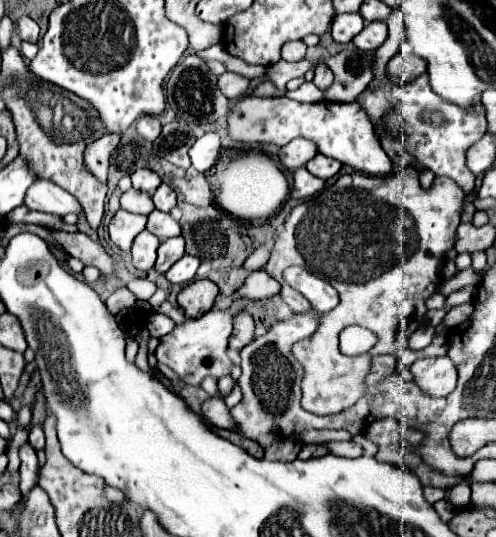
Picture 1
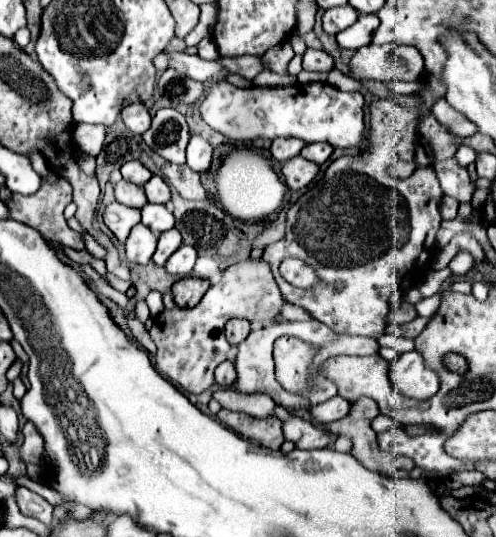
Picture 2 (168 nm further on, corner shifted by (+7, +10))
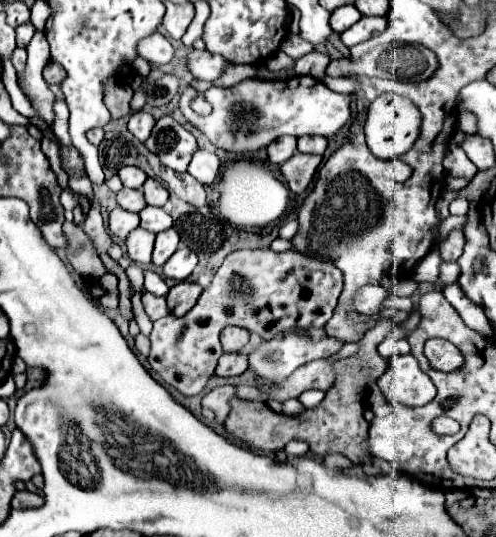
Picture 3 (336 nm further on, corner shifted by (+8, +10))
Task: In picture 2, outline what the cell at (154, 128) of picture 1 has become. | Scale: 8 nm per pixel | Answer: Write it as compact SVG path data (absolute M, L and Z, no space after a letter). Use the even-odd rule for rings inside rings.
M132 103L132 105L124 107L120 117L122 117L124 125L136 135L142 135L150 129L150 113L144 103Z

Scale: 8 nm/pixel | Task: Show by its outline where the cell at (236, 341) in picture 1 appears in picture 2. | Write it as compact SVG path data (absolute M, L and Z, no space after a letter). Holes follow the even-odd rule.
M230 319L226 323L226 339L230 345L238 345L248 337L250 333L250 323L246 319Z

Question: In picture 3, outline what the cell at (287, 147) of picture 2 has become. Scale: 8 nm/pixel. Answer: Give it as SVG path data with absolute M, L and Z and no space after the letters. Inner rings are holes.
M279 137L277 141L273 141L273 145L267 147L269 161L275 165L281 165L285 159L293 157L295 151L297 151L297 139L295 137Z

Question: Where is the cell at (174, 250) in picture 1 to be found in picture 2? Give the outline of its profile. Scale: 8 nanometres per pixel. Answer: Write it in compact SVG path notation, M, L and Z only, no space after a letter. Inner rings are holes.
M170 229L170 231L162 233L162 235L158 237L158 249L156 249L154 257L152 257L154 263L156 263L156 265L164 265L164 263L168 261L168 257L170 257L180 245L182 245L182 237L180 237L178 229Z

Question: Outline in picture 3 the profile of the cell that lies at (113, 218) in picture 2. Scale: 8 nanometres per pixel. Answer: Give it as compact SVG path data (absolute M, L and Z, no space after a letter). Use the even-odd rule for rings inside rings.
M115 207L111 213L109 213L109 229L113 235L117 235L121 241L127 239L127 235L139 227L139 215L137 213L129 213L121 207Z

